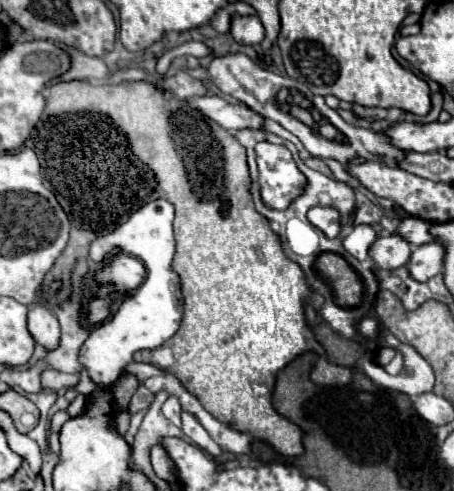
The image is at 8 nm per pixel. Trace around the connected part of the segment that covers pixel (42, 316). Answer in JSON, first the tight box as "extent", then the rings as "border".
{"extent":[29,305,59,349],"border":[[[35,305],[29,311],[29,333],[45,349],[55,349],[59,343],[59,321],[43,305]]]}

